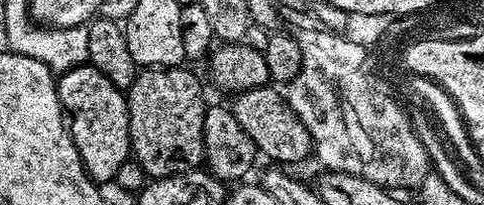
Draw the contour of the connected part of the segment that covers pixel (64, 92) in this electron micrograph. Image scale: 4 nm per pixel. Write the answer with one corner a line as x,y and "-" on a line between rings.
89,63
63,73
59,77
56,93
60,96
61,109
70,121
72,145
78,150
89,176
100,186
104,186
107,180
108,183
115,181
122,162
126,162
130,158
132,150
132,140
128,137
128,101
125,93
116,88
114,82
110,82
110,78
106,78
106,74
102,74

